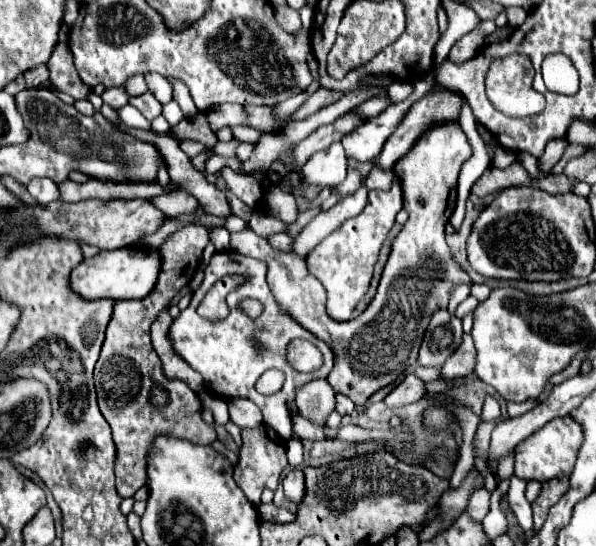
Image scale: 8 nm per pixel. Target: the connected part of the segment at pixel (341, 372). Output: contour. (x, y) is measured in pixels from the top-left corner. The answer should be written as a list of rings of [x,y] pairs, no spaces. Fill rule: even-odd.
[[[448,121],[428,127],[414,147],[396,161],[392,171],[402,185],[404,209],[410,217],[400,235],[394,239],[376,297],[360,317],[346,323],[332,321],[326,315],[326,291],[322,283],[308,273],[306,261],[300,255],[294,251],[274,249],[252,229],[232,233],[230,247],[234,251],[260,259],[268,265],[266,279],[280,311],[304,329],[312,331],[312,335],[328,343],[334,351],[334,367],[326,379],[336,393],[348,395],[356,405],[364,405],[374,391],[394,383],[410,365],[416,365],[418,349],[432,313],[448,307],[452,287],[474,285],[462,265],[454,261],[444,231],[454,211],[460,165],[470,157],[472,147],[466,133],[458,123]]]

